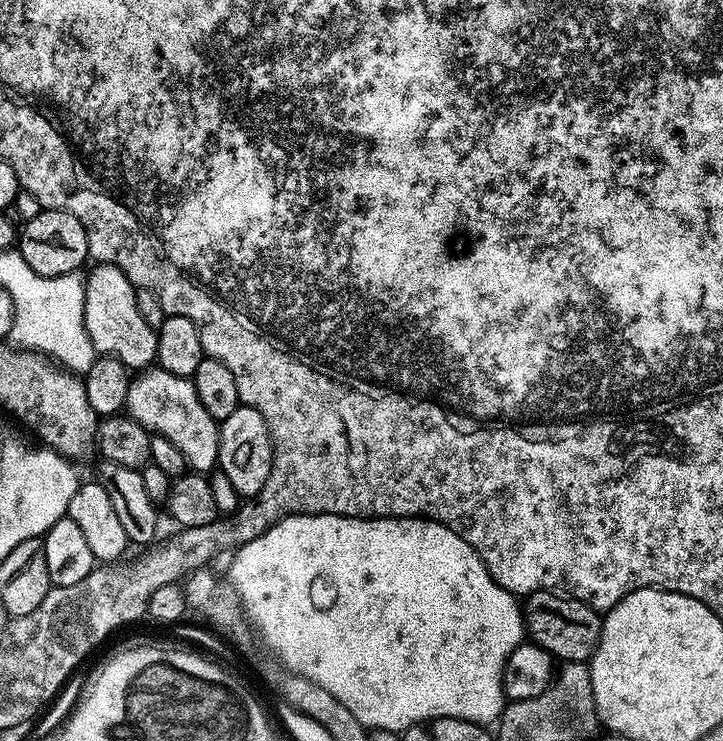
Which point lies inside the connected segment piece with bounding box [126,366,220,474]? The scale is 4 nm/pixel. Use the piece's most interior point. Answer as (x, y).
(167, 405)

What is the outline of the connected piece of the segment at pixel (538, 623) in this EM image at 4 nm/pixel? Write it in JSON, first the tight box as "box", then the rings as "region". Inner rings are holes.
{"box":[522,590,602,661],"region":[[[545,590],[533,592],[531,596],[523,601],[522,615],[527,639],[531,643],[537,644],[540,648],[545,648],[551,656],[556,657],[557,661],[591,661],[592,654],[596,651],[596,647],[600,641],[600,625],[602,623],[601,613],[597,612],[596,609],[590,607],[588,604],[583,604],[571,595],[557,594],[555,591]]]}

